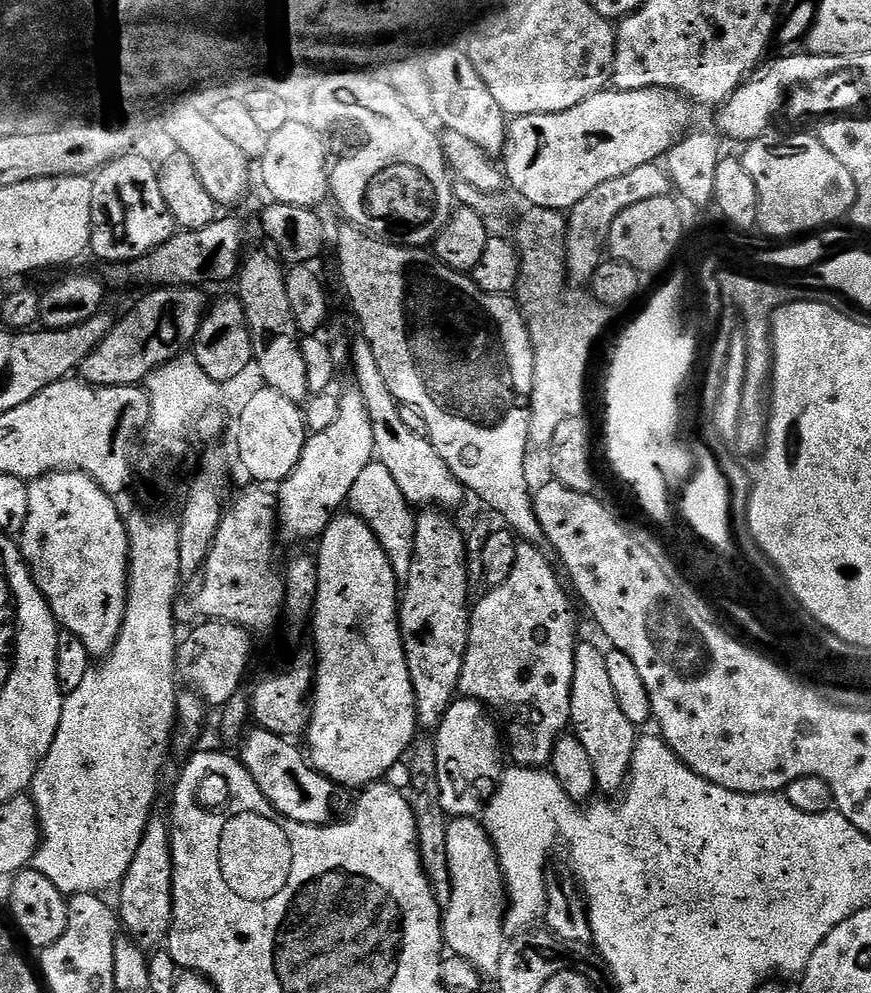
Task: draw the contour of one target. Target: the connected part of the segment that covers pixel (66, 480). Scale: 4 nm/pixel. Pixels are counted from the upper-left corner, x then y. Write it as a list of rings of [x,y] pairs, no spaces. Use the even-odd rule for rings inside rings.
[[[47,472],[42,478],[33,480],[28,484],[28,493],[30,494],[30,514],[26,514],[26,526],[20,531],[18,537],[24,561],[28,564],[28,569],[32,571],[32,577],[38,590],[42,590],[57,625],[63,631],[78,637],[82,646],[86,646],[86,650],[93,658],[103,658],[116,644],[128,601],[128,525],[125,517],[123,515],[120,517],[120,508],[116,505],[117,501],[113,496],[106,490],[102,490],[102,486],[98,486],[98,482],[94,482],[92,478],[81,472]]]

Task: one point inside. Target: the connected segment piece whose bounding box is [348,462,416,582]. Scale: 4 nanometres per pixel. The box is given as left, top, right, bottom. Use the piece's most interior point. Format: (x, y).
(376, 498)

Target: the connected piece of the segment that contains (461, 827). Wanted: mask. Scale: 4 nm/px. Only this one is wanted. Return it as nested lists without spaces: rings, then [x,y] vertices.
[[[475,817],[455,818],[449,821],[447,828],[447,856],[451,900],[442,912],[447,951],[466,958],[479,970],[481,977],[495,977],[506,947],[504,917],[508,904],[507,887],[496,848],[487,829]]]

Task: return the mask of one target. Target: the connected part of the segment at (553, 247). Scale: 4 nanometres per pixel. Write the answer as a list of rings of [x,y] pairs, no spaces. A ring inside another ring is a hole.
[[[525,207],[516,228],[514,243],[520,257],[520,277],[514,299],[528,323],[534,352],[532,383],[532,421],[528,430],[529,449],[546,450],[552,445],[554,430],[566,418],[585,415],[584,375],[596,339],[608,324],[609,309],[591,295],[571,296],[566,271],[568,222],[563,211]]]

